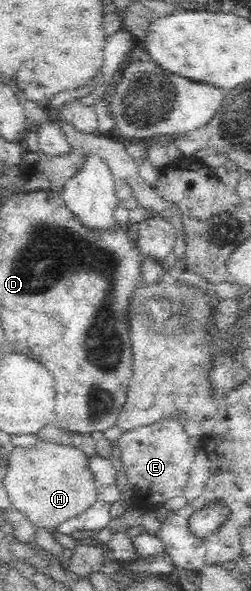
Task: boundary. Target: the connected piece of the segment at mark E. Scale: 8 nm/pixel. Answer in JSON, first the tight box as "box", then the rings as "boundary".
{"box":[116,419,198,510],"boundary":[[[171,419],[124,431],[116,442],[118,456],[124,464],[129,482],[137,484],[137,494],[133,498],[135,506],[153,510],[153,506],[158,502],[164,503],[174,496],[183,494],[198,453],[198,444],[185,433],[183,422]]]}

